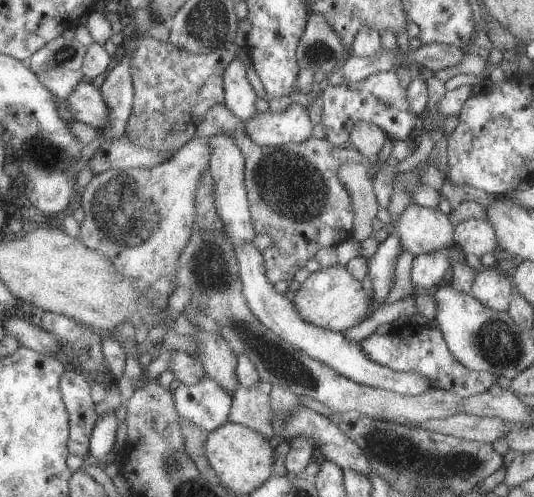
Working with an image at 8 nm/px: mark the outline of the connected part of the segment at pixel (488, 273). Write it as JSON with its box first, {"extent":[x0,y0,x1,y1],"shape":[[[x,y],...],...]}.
{"extent":[470,266,512,312],"shape":[[[496,266],[480,268],[471,284],[470,294],[492,310],[507,312],[512,300],[512,283],[508,273],[503,273]]]}

